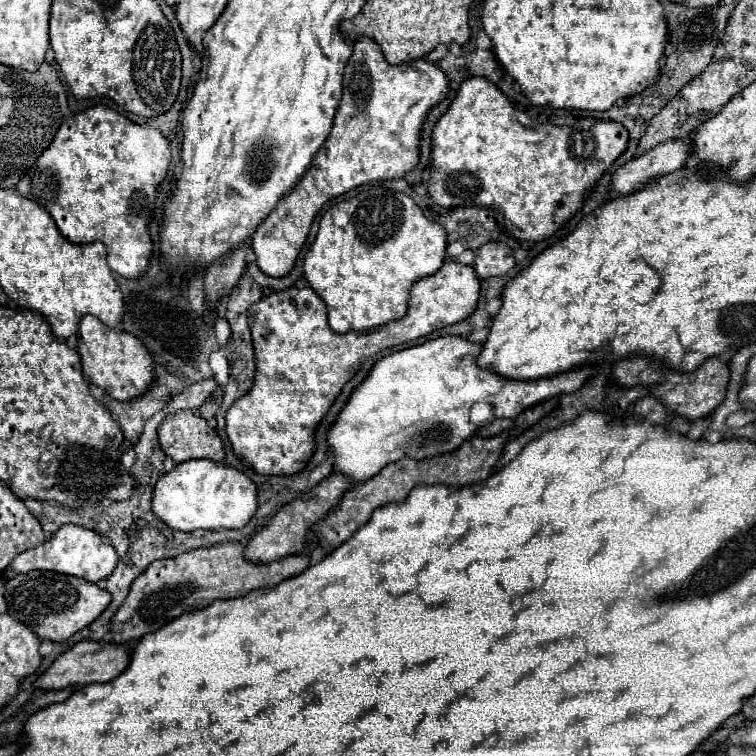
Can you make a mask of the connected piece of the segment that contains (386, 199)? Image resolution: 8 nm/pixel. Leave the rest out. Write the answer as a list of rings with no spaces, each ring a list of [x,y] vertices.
[[[378,185],[334,205],[322,215],[320,231],[304,259],[304,275],[312,289],[324,299],[328,307],[328,323],[336,333],[368,331],[406,315],[412,285],[442,267],[446,245],[446,229],[424,217],[414,199],[404,193],[380,189]]]

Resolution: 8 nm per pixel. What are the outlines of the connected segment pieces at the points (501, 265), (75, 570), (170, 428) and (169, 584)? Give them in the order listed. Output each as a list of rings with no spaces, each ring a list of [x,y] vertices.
[[[486,243],[478,249],[474,271],[480,279],[506,275],[516,265],[514,251],[506,243]]]
[[[62,525],[46,543],[20,553],[8,565],[8,569],[4,571],[4,577],[12,579],[18,573],[28,573],[28,571],[40,569],[40,571],[66,573],[66,575],[86,579],[90,583],[98,583],[98,581],[104,581],[114,571],[116,563],[118,563],[118,555],[114,551],[114,547],[104,543],[96,531],[90,531],[90,529],[78,527],[78,525]]]
[[[176,411],[166,415],[158,429],[162,451],[176,463],[190,459],[224,459],[224,447],[218,433],[194,411]]]
[[[220,543],[220,545],[212,545],[206,549],[192,549],[190,553],[182,553],[174,559],[160,559],[154,561],[140,577],[134,579],[132,589],[126,597],[126,601],[122,603],[122,607],[118,609],[114,621],[112,621],[112,633],[116,633],[114,641],[120,645],[134,645],[136,641],[140,641],[146,633],[152,633],[156,629],[160,629],[162,625],[170,623],[172,619],[184,615],[184,613],[192,613],[196,609],[204,609],[208,607],[212,601],[216,599],[232,599],[232,597],[242,597],[254,589],[262,589],[262,587],[270,587],[270,585],[278,585],[280,581],[300,575],[308,565],[310,565],[310,555],[288,555],[284,559],[272,561],[272,563],[254,563],[250,559],[244,557],[244,543]]]

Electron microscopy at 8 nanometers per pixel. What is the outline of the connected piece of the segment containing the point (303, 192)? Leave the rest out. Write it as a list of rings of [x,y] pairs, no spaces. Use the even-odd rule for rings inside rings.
[[[372,39],[356,41],[354,53],[348,59],[348,65],[344,71],[344,93],[342,93],[340,107],[334,115],[336,119],[332,123],[332,131],[326,145],[322,145],[322,149],[314,155],[314,165],[310,165],[310,169],[306,171],[306,177],[302,177],[302,181],[298,181],[298,185],[294,185],[294,189],[290,189],[290,193],[282,197],[282,203],[278,203],[278,209],[274,209],[274,213],[270,213],[270,217],[266,217],[266,221],[262,221],[262,225],[252,235],[252,249],[256,253],[258,267],[270,277],[288,275],[310,233],[316,213],[330,199],[344,195],[350,189],[360,187],[364,183],[380,181],[380,179],[400,179],[408,171],[412,171],[420,159],[420,131],[422,131],[424,119],[436,103],[446,99],[446,95],[448,95],[448,77],[436,65],[428,63],[426,59],[418,59],[414,63],[396,67],[386,63],[380,45],[374,43]],[[356,97],[368,97],[368,99],[360,103]]]

